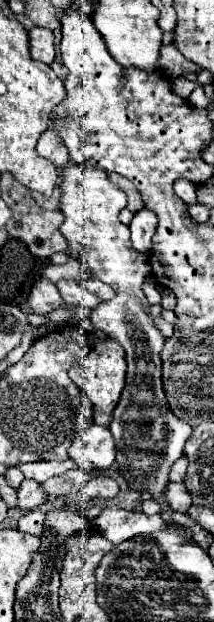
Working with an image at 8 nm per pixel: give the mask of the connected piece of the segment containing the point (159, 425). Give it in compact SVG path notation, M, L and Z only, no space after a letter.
M68 163L62 169L60 191L60 211L64 215L60 233L68 241L68 253L76 253L82 267L92 277L108 283L116 293L110 301L92 309L88 319L94 327L102 329L110 339L116 339L124 347L128 361L126 387L110 423L110 431L116 441L118 471L124 475L130 489L138 493L152 493L162 505L160 515L170 521L172 509L164 499L164 487L168 485L172 463L182 455L184 443L192 435L192 427L174 417L164 397L160 381L160 351L164 347L164 337L154 327L148 299L142 293L142 283L150 275L148 257L132 247L130 229L118 219L118 213L126 207L126 193L108 181L108 171L94 169L92 165Z

